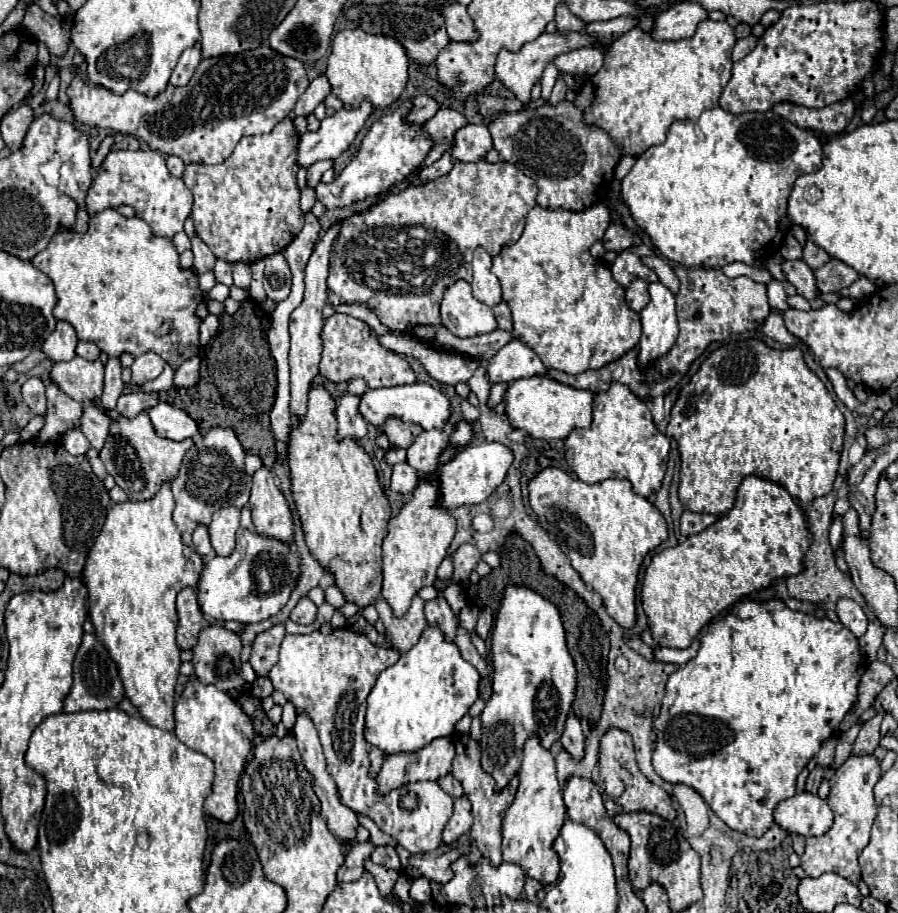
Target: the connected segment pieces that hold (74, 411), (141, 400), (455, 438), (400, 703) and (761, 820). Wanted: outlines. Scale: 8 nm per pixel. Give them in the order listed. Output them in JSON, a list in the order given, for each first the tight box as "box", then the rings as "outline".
[{"box":[37,384,83,444],"outline":[[[55,384],[47,386],[47,416],[45,426],[39,430],[37,442],[47,444],[55,442],[63,432],[71,428],[79,428],[79,416],[83,414],[83,406],[71,400],[65,392],[59,392]]]},{"box":[91,392,159,420],"outline":[[[125,392],[119,396],[117,400],[117,406],[113,410],[105,410],[101,400],[91,400],[91,404],[95,404],[99,410],[103,410],[111,420],[117,420],[119,416],[125,416],[125,418],[135,418],[139,412],[155,406],[159,400],[155,394],[147,394],[147,392]]]},{"box":[441,422,473,464],"outline":[[[461,422],[455,428],[455,432],[451,434],[451,446],[441,454],[441,464],[449,462],[459,452],[459,448],[467,446],[467,442],[471,440],[471,436],[473,436],[473,424],[471,422]]]},{"box":[365,628,479,756],"outline":[[[425,628],[419,642],[405,654],[401,654],[399,662],[383,670],[367,698],[365,710],[365,740],[367,744],[379,748],[383,756],[399,754],[399,752],[417,752],[427,746],[431,740],[439,736],[449,736],[455,728],[455,722],[461,720],[469,706],[479,696],[479,672],[461,658],[459,648],[453,642],[447,642],[437,628]]]},{"box":[653,598,867,836],"outline":[[[745,598],[737,600],[721,618],[715,618],[707,624],[707,628],[699,636],[699,650],[695,658],[691,658],[685,666],[675,670],[665,684],[663,700],[661,700],[661,712],[653,722],[655,732],[655,750],[653,750],[653,768],[655,772],[671,782],[671,784],[685,784],[691,786],[695,792],[703,796],[703,800],[709,804],[709,808],[733,830],[743,832],[747,836],[763,836],[767,828],[771,828],[773,822],[773,810],[781,800],[787,800],[795,794],[795,778],[797,774],[807,766],[807,762],[819,752],[821,742],[837,734],[839,722],[843,716],[855,706],[857,698],[857,686],[859,680],[867,668],[867,662],[859,654],[857,648],[857,636],[849,632],[841,622],[831,622],[829,618],[815,618],[813,614],[803,614],[789,610],[781,598],[771,600],[759,600],[759,598]]]}]

